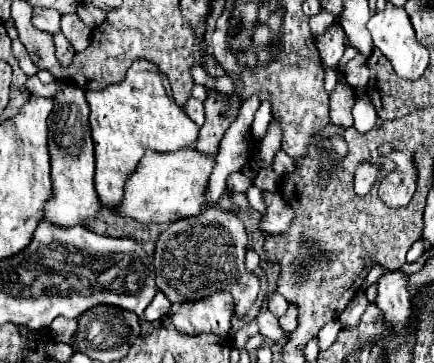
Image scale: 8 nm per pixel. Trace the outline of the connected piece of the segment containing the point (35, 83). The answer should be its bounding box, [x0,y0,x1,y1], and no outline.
[28,76,66,96]

